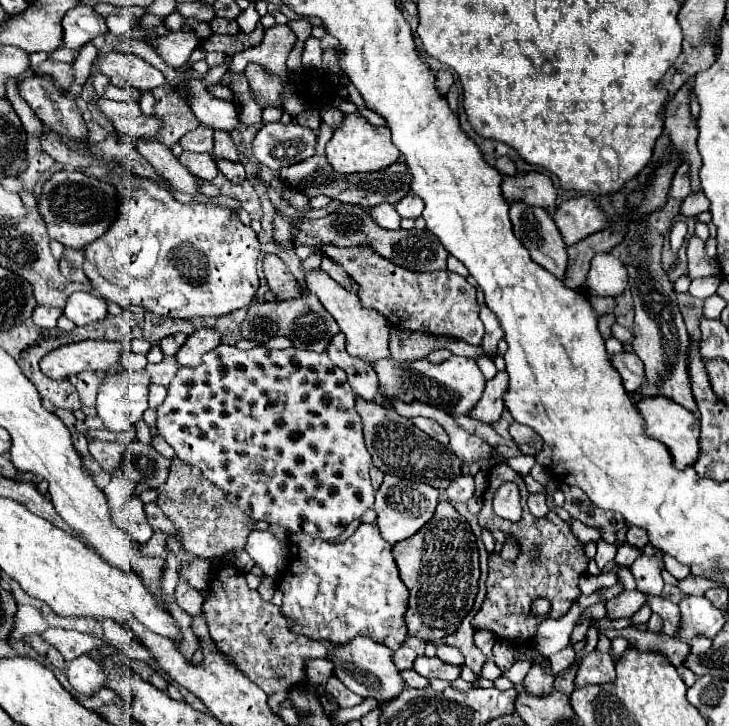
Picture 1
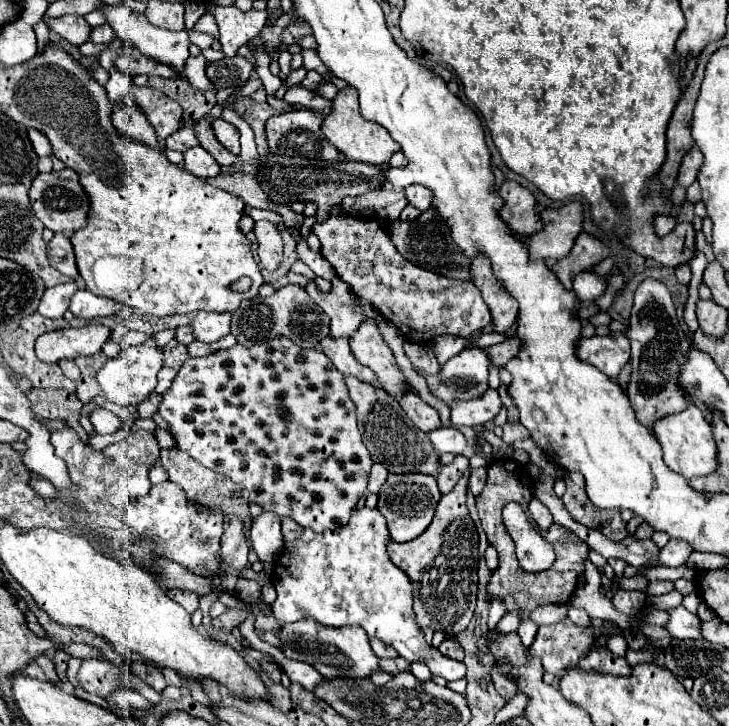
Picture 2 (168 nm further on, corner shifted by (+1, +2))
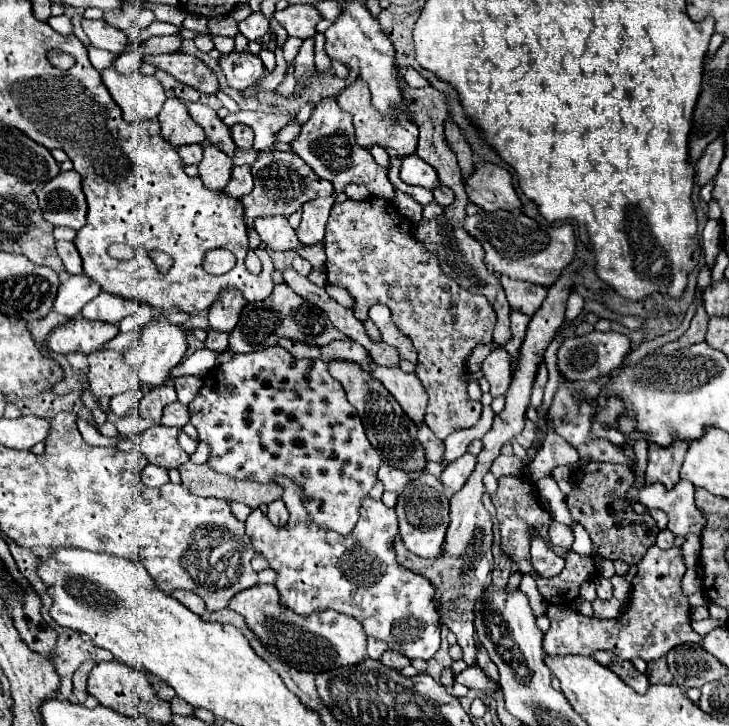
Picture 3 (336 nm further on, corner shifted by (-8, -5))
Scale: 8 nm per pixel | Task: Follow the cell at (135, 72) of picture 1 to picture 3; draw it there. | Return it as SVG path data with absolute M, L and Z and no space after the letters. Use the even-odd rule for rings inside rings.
M176 52L176 54L144 56L144 62L156 66L158 70L168 72L178 82L182 82L194 90L200 90L206 94L214 94L218 90L218 80L216 80L214 72L204 62L200 62L196 56Z

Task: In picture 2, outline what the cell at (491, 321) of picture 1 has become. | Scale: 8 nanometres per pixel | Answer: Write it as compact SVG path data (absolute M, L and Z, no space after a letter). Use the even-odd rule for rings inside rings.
M475 257L475 263L471 265L471 275L475 287L481 291L485 303L491 309L495 331L503 333L517 319L517 311L519 311L517 301L513 301L509 293L505 293L501 281L493 277L493 269L489 261L485 261L485 257Z

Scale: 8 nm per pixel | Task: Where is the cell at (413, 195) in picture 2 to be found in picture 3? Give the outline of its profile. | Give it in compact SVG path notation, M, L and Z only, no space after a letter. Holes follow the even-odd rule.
M442 184L438 188L434 188L432 194L434 194L434 202L440 204L440 206L448 206L448 204L454 202L454 194L446 186L442 186Z

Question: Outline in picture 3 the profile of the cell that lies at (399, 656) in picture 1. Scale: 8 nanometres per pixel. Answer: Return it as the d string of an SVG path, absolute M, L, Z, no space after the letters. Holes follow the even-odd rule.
M368 638L368 656L370 656L370 658L378 660L388 648L390 648L390 646L388 646L386 642L382 642L382 640L374 640L374 638Z

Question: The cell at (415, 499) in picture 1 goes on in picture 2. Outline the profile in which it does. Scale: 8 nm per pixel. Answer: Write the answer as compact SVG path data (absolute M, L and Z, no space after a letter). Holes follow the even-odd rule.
M423 473L389 475L385 485L379 491L377 509L383 513L383 517L389 523L391 539L397 543L407 543L407 541L413 541L415 537L419 537L431 525L439 497L441 497L441 493L437 489L437 481L433 475L423 475Z

